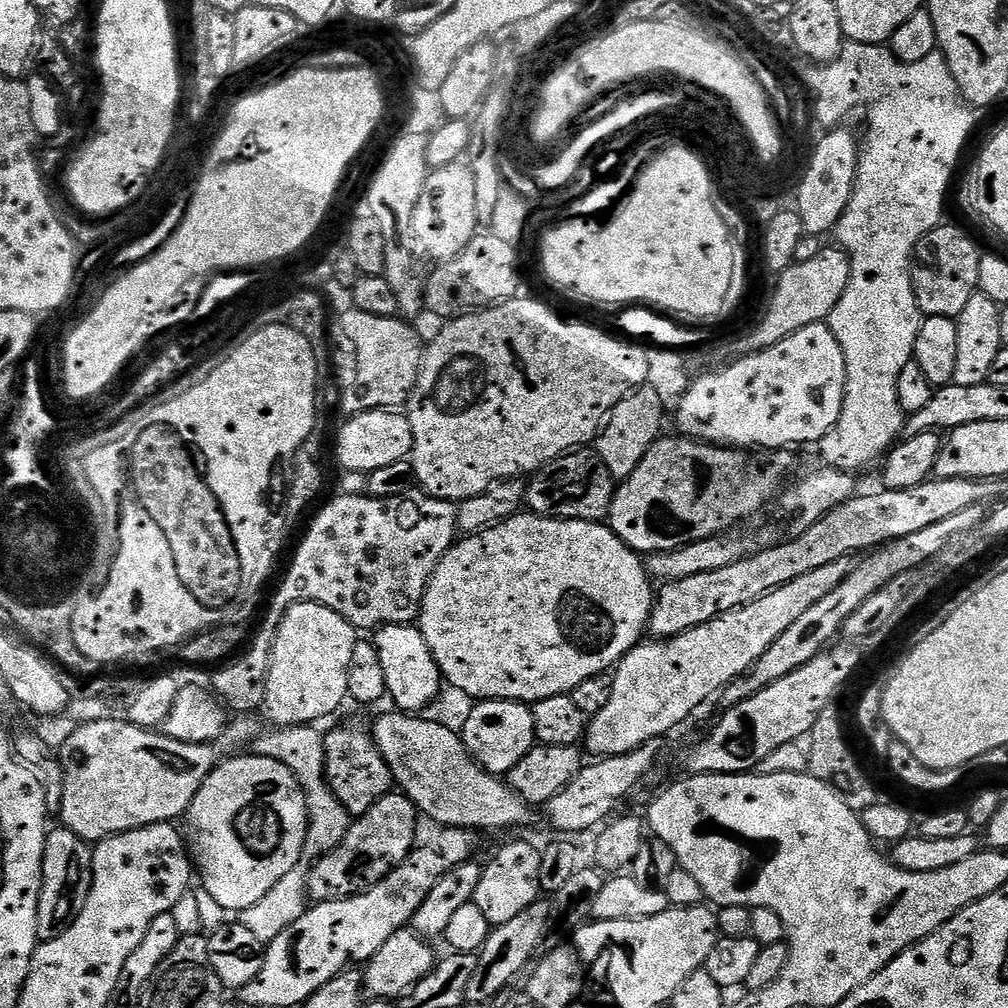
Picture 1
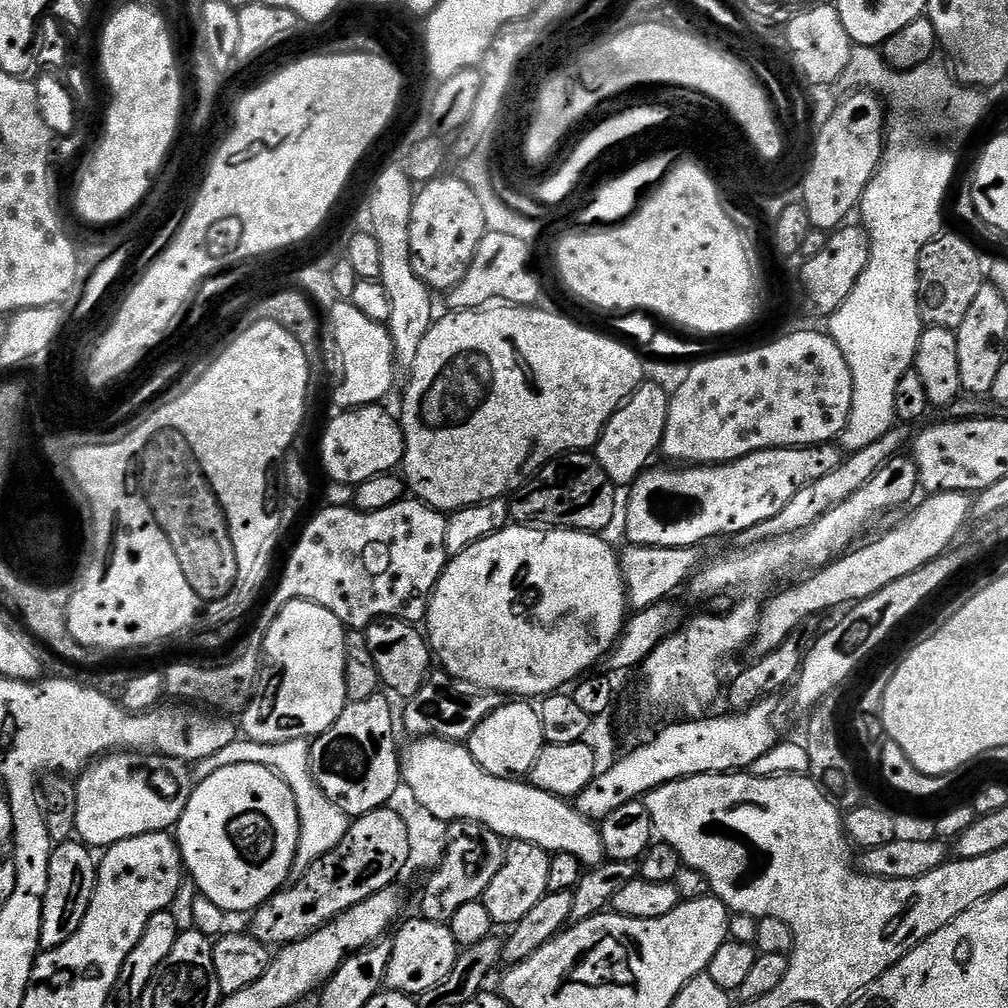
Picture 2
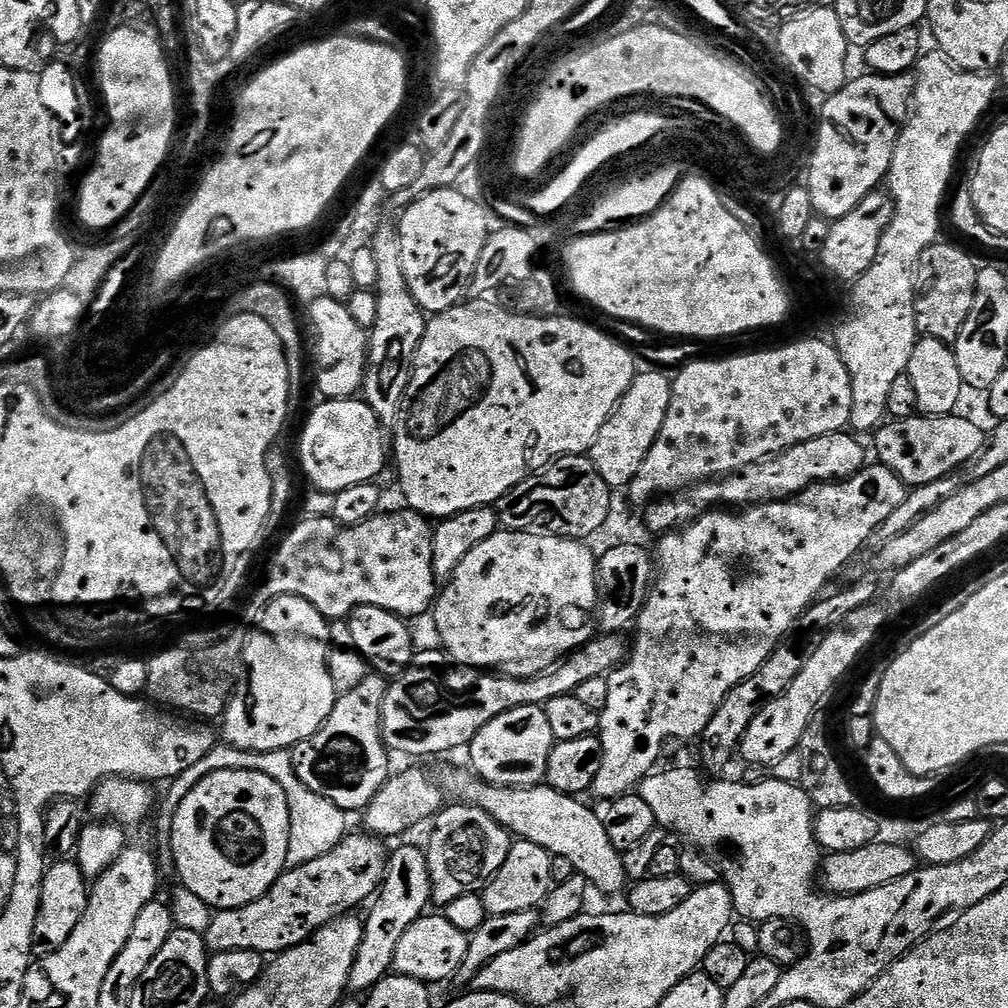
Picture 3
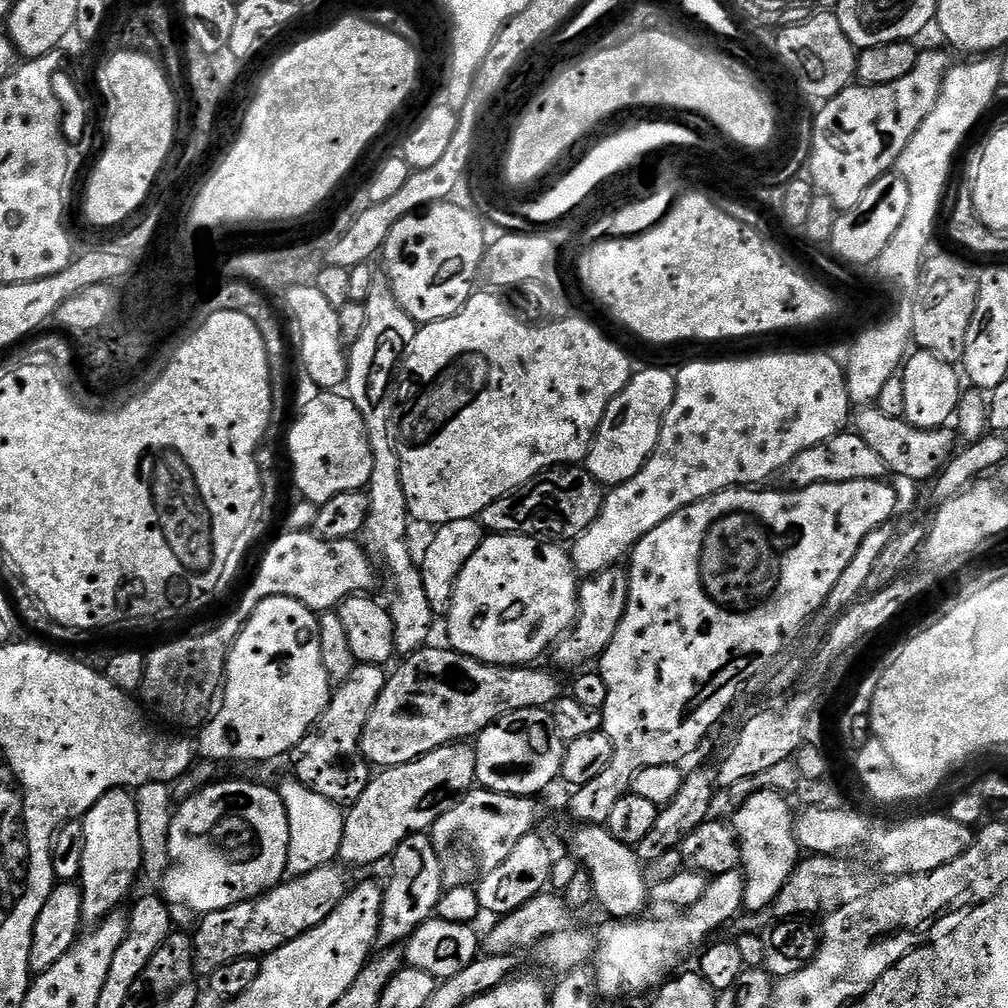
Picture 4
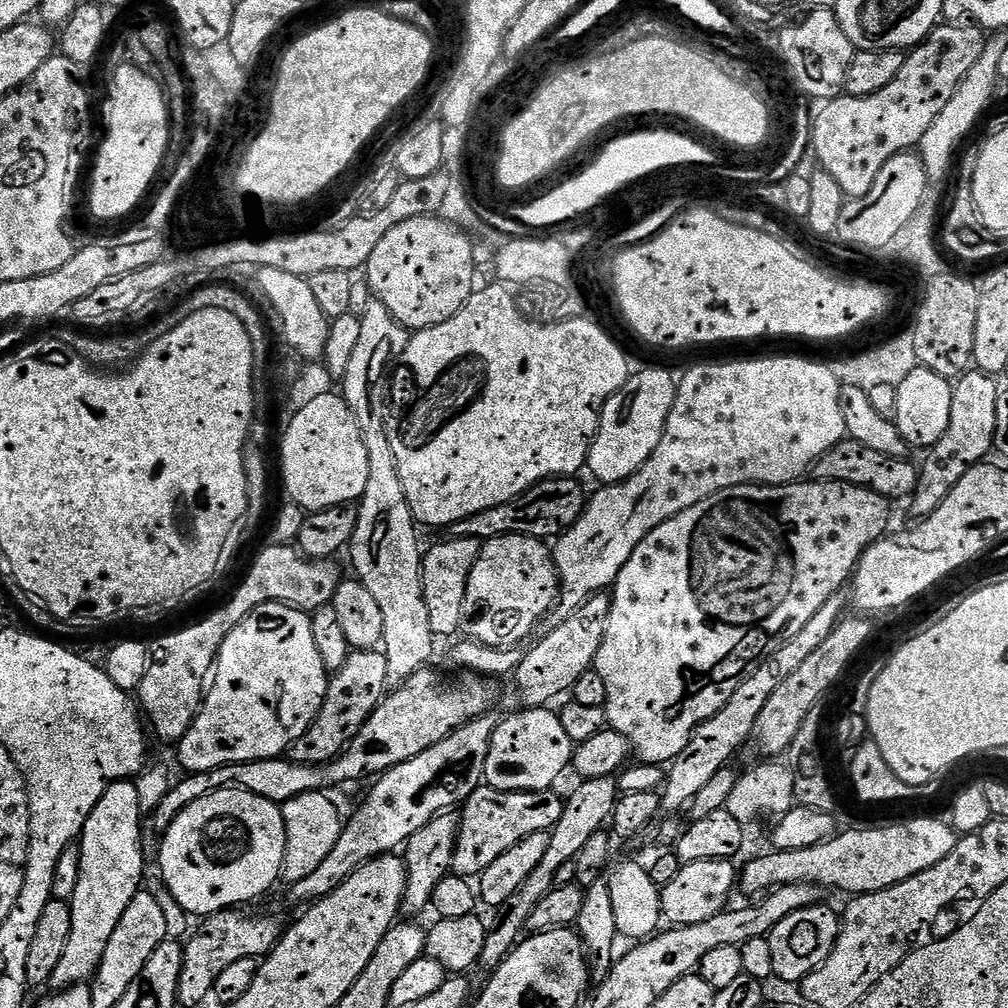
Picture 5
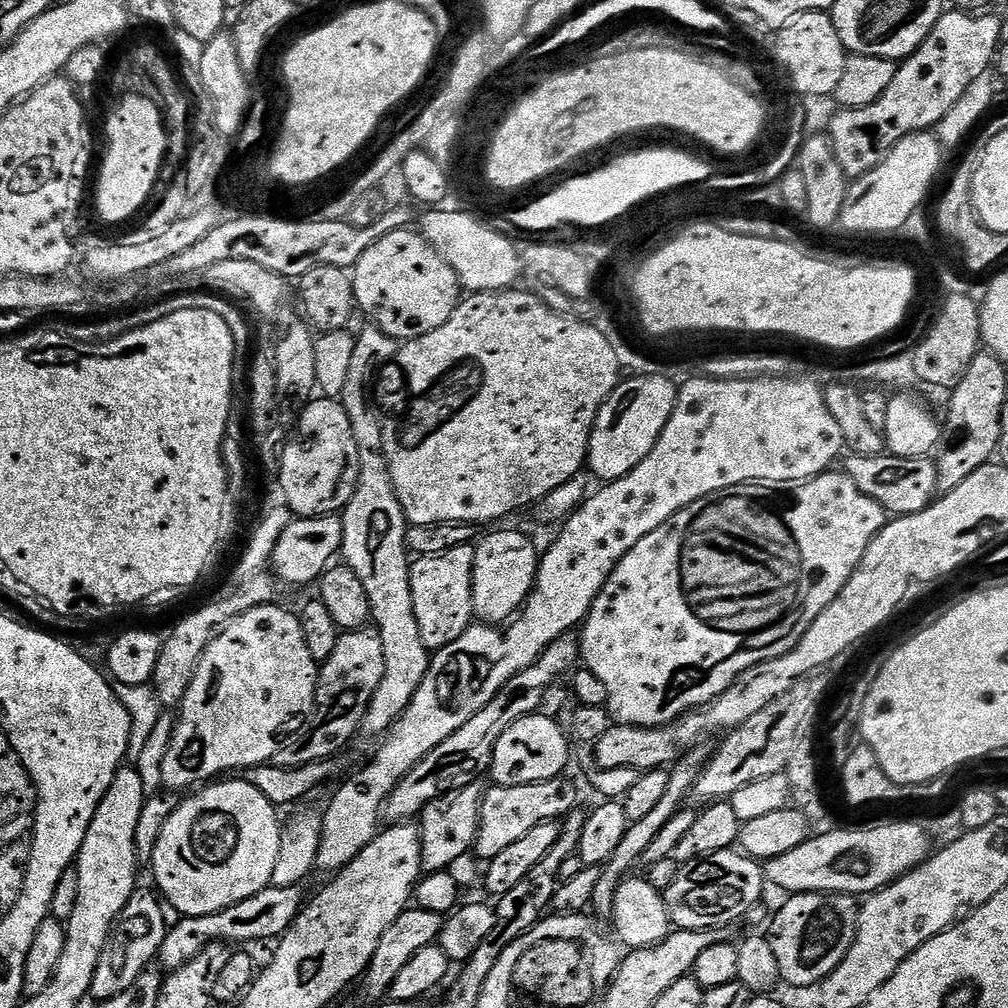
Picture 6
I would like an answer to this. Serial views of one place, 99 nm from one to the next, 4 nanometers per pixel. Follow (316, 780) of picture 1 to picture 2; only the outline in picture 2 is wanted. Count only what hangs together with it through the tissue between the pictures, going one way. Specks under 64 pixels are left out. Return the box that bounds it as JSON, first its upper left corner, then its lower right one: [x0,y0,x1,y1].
[190,738,350,858]

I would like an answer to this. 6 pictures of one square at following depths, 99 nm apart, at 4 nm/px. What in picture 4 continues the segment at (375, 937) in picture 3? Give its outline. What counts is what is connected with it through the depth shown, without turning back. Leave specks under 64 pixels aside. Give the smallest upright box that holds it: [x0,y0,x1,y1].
[379,832,446,946]

